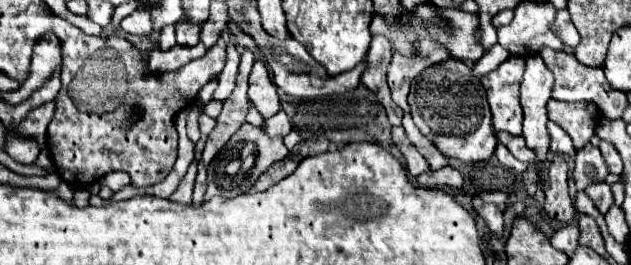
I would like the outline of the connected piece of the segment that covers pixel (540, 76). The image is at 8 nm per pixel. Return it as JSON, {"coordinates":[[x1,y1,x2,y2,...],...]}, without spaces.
{"coordinates":[[540,55,528,57,524,79,520,85,520,105,524,109,522,137,526,139,526,147,534,151,538,163,546,159,550,147,550,137,546,129,546,121,548,121,546,101,550,99,552,85,554,85,554,77,544,65,542,57]]}

